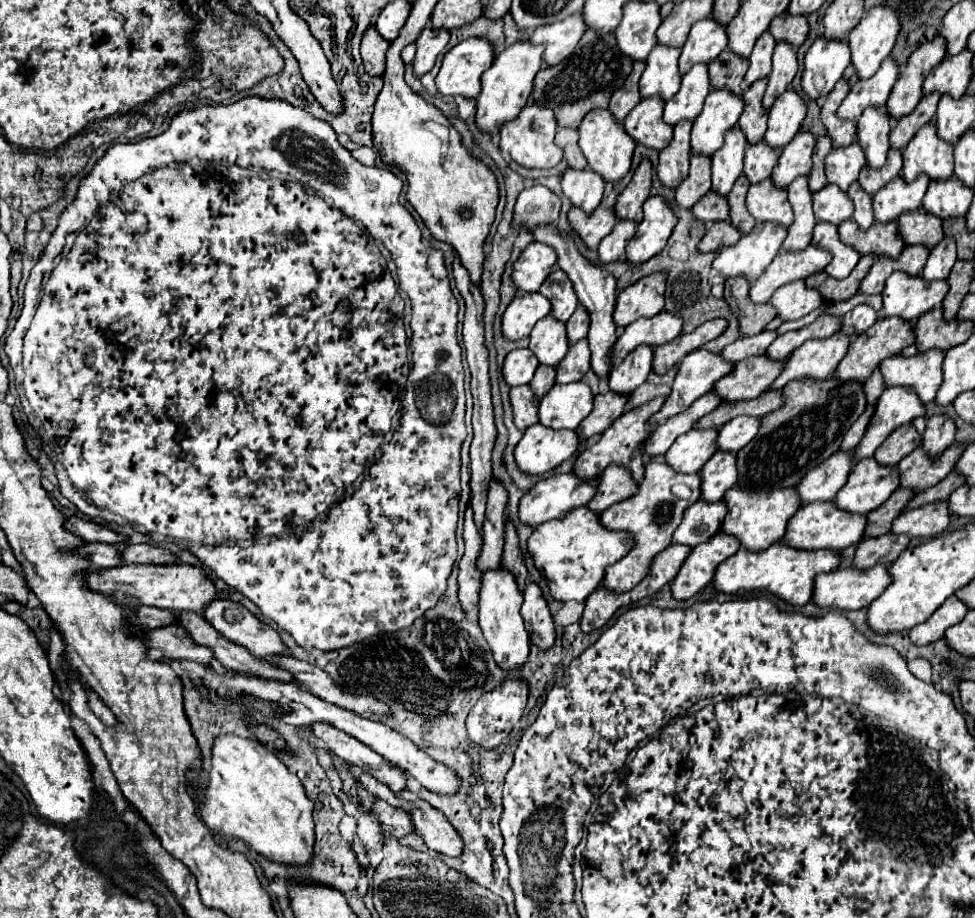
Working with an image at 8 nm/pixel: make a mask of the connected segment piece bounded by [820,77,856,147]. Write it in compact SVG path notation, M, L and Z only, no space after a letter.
M842 77L836 87L832 89L832 93L828 95L826 103L822 105L822 123L828 129L828 135L832 137L832 145L834 147L846 147L848 143L852 143L856 139L856 121L848 121L848 119L840 119L836 115L840 103L844 101L844 97L848 95L850 87L848 81Z

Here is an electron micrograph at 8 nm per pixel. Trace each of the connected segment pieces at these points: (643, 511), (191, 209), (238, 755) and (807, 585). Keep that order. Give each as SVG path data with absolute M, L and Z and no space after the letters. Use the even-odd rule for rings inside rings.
M646 463L646 477L640 483L638 495L612 505L610 509L606 509L600 515L600 521L604 527L616 529L616 531L628 531L634 535L634 541L636 541L634 549L606 571L604 585L608 589L612 589L616 593L630 591L648 575L654 557L672 543L672 533L680 525L680 519L682 519L682 513L686 511L686 507L692 505L696 499L700 499L700 483L702 483L702 479L698 473L682 475L682 473L676 473L666 463ZM674 485L686 485L690 489L690 495L686 499L678 497L674 493Z
M244 97L244 99L240 99L240 101L236 101L236 103L230 103L230 105L198 107L198 109L194 109L194 111L180 111L180 113L172 119L172 123L170 123L170 127L168 127L166 133L162 133L162 135L158 135L158 137L142 139L142 141L138 141L138 143L126 143L126 145L114 145L114 147L110 147L110 149L106 151L106 155L94 165L92 173L90 173L86 179L82 179L82 185L80 185L80 189L78 189L78 197L76 197L74 203L72 203L70 207L66 207L66 211L62 213L60 223L58 223L56 231L52 233L52 237L50 237L50 241L48 241L48 245L46 245L46 249L44 249L44 255L40 257L40 261L34 265L34 269L32 269L32 273L30 273L30 279L27 280L24 289L24 306L21 315L17 319L14 329L5 340L4 350L9 358L10 365L14 373L21 375L23 371L23 336L26 332L26 337L24 337L24 373L26 373L26 377L24 377L24 391L26 391L28 400L20 387L18 392L24 411L31 411L28 404L28 401L30 401L34 413L44 421L44 429L46 429L46 433L48 433L48 437L50 437L50 441L52 441L52 449L54 449L56 457L60 457L60 461L62 461L62 465L64 465L64 467L62 467L62 465L56 467L60 493L62 493L66 499L70 499L70 501L72 501L84 515L88 515L88 517L98 517L98 515L102 513L98 507L102 507L102 509L108 509L108 511L112 511L112 513L116 513L116 515L122 515L122 517L128 519L128 521L134 521L134 523L138 523L138 525L144 525L144 527L148 529L148 533L150 533L154 539L170 537L178 547L192 551L192 553L194 553L206 567L210 567L226 585L230 585L232 589L236 589L236 591L240 591L242 595L246 595L252 603L256 603L256 605L260 607L260 611L262 611L266 617L274 619L280 629L286 629L286 631L296 639L296 643L298 643L300 647L304 647L304 649L314 649L314 647L316 647L316 649L322 649L322 651L334 651L334 649L340 649L340 647L348 647L348 645L352 645L352 643L360 643L360 641L364 641L364 639L368 639L368 637L372 637L372 635L392 633L392 631L396 631L396 629L404 629L404 627L412 625L414 619L422 617L422 615L424 615L430 607L434 607L436 601L444 595L444 591L446 591L446 579L448 579L448 575L450 575L450 571L452 571L452 565L454 565L454 561L456 561L456 521L458 521L458 495L460 495L460 445L462 445L462 441L466 439L466 425L464 425L464 369L462 369L462 363L460 363L460 353L462 353L462 351L460 351L460 345L458 345L458 339L456 339L456 323L458 323L456 313L458 313L458 303L456 303L456 299L454 299L454 295L452 295L452 289L450 289L448 271L446 271L446 265L444 265L444 253L438 251L438 249L432 249L432 247L424 247L424 245L422 245L422 233L420 233L420 229L418 229L418 225L416 225L416 221L414 221L414 217L408 213L408 209L406 209L404 205L400 205L400 193L402 193L402 181L400 181L392 171L362 165L360 161L356 161L356 159L352 157L352 153L350 153L348 149L344 149L344 147L336 141L336 133L334 133L334 129L332 129L326 121L320 121L320 119L312 117L312 115L310 115L308 111L304 111L304 109L296 109L296 107L292 107L290 103L280 103L278 99ZM128 175L136 175L136 177L142 175L142 177L136 179L136 181L132 181L132 183L124 183L124 179L126 179ZM304 185L310 185L312 189L316 189L324 199L328 199L328 203L326 203L324 199L320 199L320 197L316 195L316 191L308 191L308 187L304 187ZM352 219L358 221L358 223L362 223L362 225L366 227L366 231L368 231L374 239L382 241L382 245L388 249L392 261L396 263L396 275L398 275L400 289L406 291L406 295L408 295L408 299L410 299L410 303L412 303L412 321L410 321L412 337L410 337L410 343L406 343L406 331L404 331L404 319L402 319L404 301L402 301L402 297L398 295L398 289L396 289L394 279L390 277L390 271L388 271L388 267L386 267L386 259L382 257L382 253L380 253L380 249L376 247L374 239L372 239L360 225L356 225ZM80 227L84 227L84 229L82 229L82 233L78 235L74 247L70 249L68 255L64 255L64 257L60 259L60 253L62 253L62 249L64 249L64 245L66 245L66 237L68 237L70 233L74 233L74 231L80 231ZM48 273L50 273L50 279L48 279L48 283L44 285L44 299L42 299L42 303L40 303L42 281L44 281L44 277L46 277ZM88 383L96 383L94 389L88 387ZM398 409L400 409L400 427L394 431L392 439L382 445L382 457L380 457L380 461L378 461L374 467L368 469L368 475L362 479L360 487L358 487L352 495L346 495L346 497L342 499L344 491L356 481L356 477L360 477L360 475L364 473L364 469L366 469L366 465L370 463L370 459L374 459L374 453L378 451L380 443L384 441L384 433L390 431L390 427L392 427L392 417L398 413ZM60 439L66 439L66 443L64 443L62 449L60 449ZM82 491L84 491L98 507L96 507L86 495L82 495ZM326 511L328 511L328 515L326 515L324 519L306 525L306 529L302 529L302 531L288 531L288 527L292 525L296 513L304 513L304 521L312 521L312 519L320 517L320 515L326 513Z
M220 735L212 743L212 769L208 775L208 785L198 787L196 799L200 803L202 821L216 835L234 835L244 841L252 851L264 855L266 859L276 859L286 865L308 865L312 859L312 843L314 843L314 821L312 809L314 803L306 797L304 787L296 775L288 771L282 759L272 753L266 745L256 739L244 739L238 735Z
M778 541L758 553L742 547L738 553L734 553L732 557L728 557L724 563L718 565L716 575L714 575L714 585L718 591L730 593L730 595L750 593L750 591L772 591L780 599L792 605L806 605L812 599L814 577L818 573L828 573L828 571L838 569L840 559L842 559L840 551L794 549L794 547L788 547L784 541Z

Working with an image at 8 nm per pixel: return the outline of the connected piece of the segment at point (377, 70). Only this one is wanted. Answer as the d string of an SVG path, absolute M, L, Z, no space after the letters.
M370 25L364 33L364 39L360 43L360 55L362 55L362 63L366 67L366 71L374 77L384 73L386 67L386 51L388 51L390 43L376 31L374 25Z

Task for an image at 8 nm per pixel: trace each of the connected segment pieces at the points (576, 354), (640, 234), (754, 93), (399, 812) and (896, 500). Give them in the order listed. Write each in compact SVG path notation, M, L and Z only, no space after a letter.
M580 339L570 347L566 357L560 361L556 367L556 383L572 383L580 381L584 373L590 369L590 349L588 349L588 339Z
M648 197L644 203L644 219L626 247L626 259L636 265L652 259L666 247L676 223L678 217L664 197Z
M764 77L764 79L752 83L750 89L744 93L746 107L744 107L744 113L742 113L738 123L740 123L748 143L762 141L764 133L766 133L768 109L764 111L764 107L762 107L762 97L764 97L764 91L766 91L766 83L768 83L768 79Z
M376 799L372 811L376 811L378 817L380 817L380 823L382 823L382 829L384 829L382 835L392 835L392 837L400 839L400 837L404 837L404 835L414 831L412 817L404 809L392 807L390 803L386 803L382 799Z
M900 487L894 491L894 495L880 505L878 509L868 513L868 525L866 525L866 537L880 537L890 531L892 521L902 513L902 509L912 501L914 493L906 487Z

